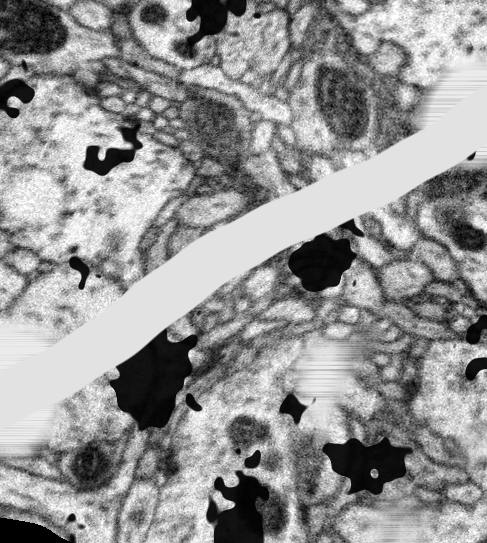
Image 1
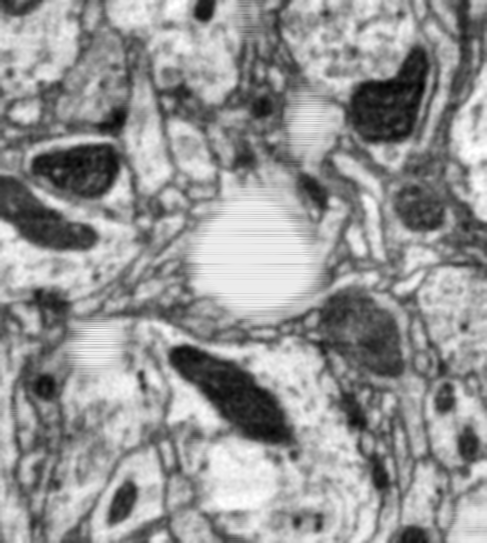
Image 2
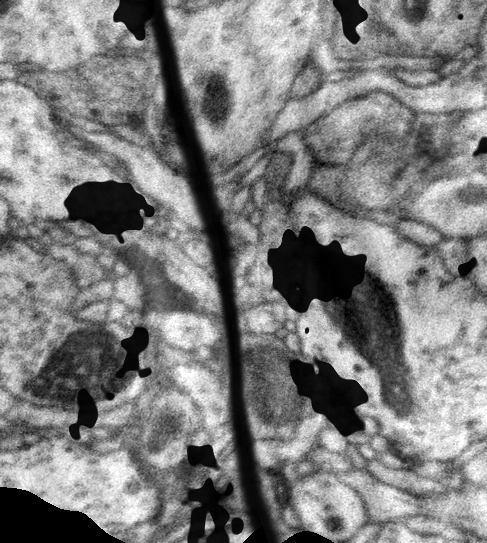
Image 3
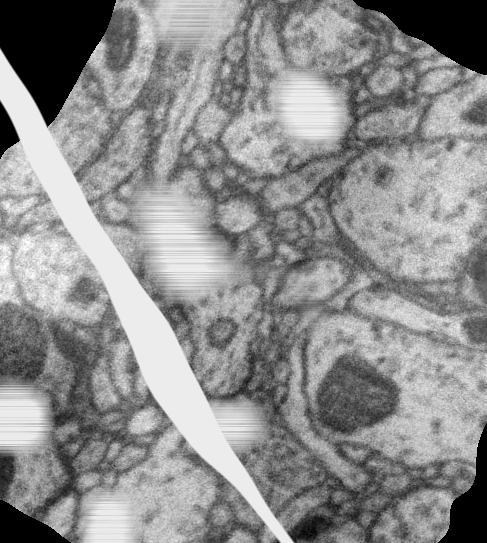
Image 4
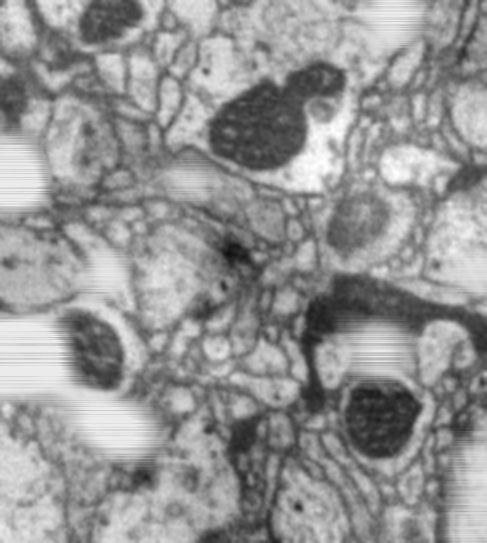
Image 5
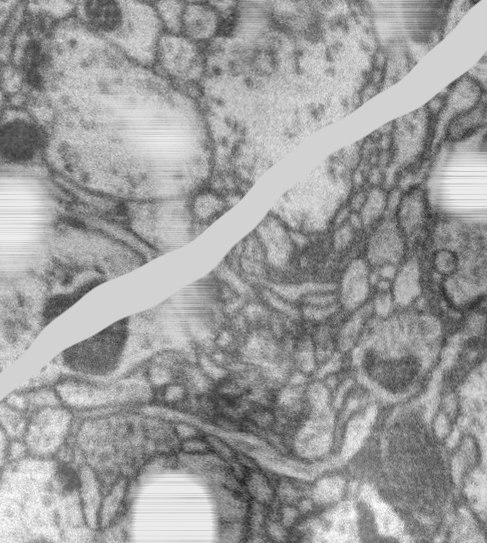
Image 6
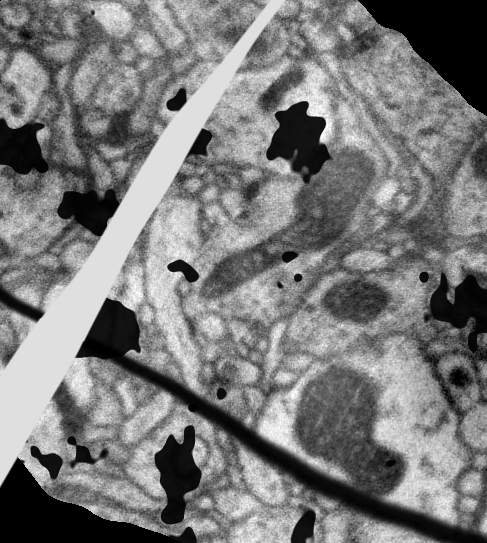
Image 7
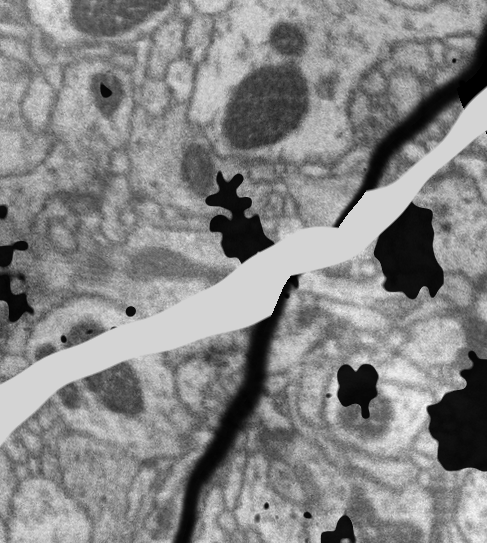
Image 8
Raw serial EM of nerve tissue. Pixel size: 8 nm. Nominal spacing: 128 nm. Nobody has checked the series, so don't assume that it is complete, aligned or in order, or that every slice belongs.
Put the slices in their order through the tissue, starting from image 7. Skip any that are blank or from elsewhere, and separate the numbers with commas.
7, 8, 5, 3, 2, 1, 6, 4

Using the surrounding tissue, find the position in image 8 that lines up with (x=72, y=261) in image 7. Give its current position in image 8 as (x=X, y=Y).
(x=316, y=400)

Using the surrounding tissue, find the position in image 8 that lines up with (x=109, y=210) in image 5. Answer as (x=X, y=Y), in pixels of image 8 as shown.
(x=115, y=211)

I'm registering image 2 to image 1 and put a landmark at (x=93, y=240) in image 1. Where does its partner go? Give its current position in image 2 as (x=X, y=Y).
(x=205, y=390)

